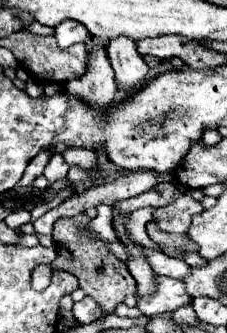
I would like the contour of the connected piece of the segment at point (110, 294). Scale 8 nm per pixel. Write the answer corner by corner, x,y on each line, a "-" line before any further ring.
79,214
75,218
63,218
55,224
53,240
57,248
57,260
53,262
53,268
71,272
77,276
79,286
85,290
87,296
91,296
103,310
103,314
113,314
117,304
123,302
127,294
135,294
137,286
133,276
127,272
127,266
115,258
115,254
99,240
91,240
85,232
89,224
89,218
85,214

